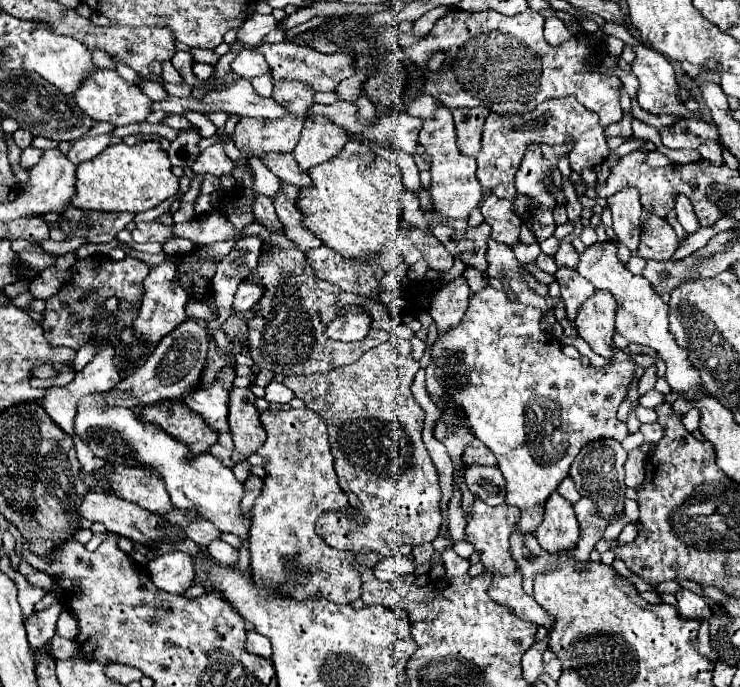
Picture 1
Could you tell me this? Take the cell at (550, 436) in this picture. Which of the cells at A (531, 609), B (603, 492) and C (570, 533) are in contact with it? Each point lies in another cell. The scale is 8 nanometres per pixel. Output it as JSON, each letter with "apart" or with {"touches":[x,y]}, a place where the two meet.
{"A":{"touches":[515,508]},"B":{"touches":[589,443]},"C":{"touches":[543,511]}}

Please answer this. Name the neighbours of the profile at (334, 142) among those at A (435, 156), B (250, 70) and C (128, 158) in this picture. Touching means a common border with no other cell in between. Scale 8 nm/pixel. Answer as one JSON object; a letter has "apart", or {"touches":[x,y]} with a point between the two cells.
{"A":"apart","B":"apart","C":"apart"}

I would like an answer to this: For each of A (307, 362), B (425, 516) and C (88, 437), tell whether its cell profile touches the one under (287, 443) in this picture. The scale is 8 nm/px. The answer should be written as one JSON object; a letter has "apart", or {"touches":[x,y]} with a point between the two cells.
{"A":"apart","B":{"touches":[337,547]},"C":{"touches":[249,523]}}

